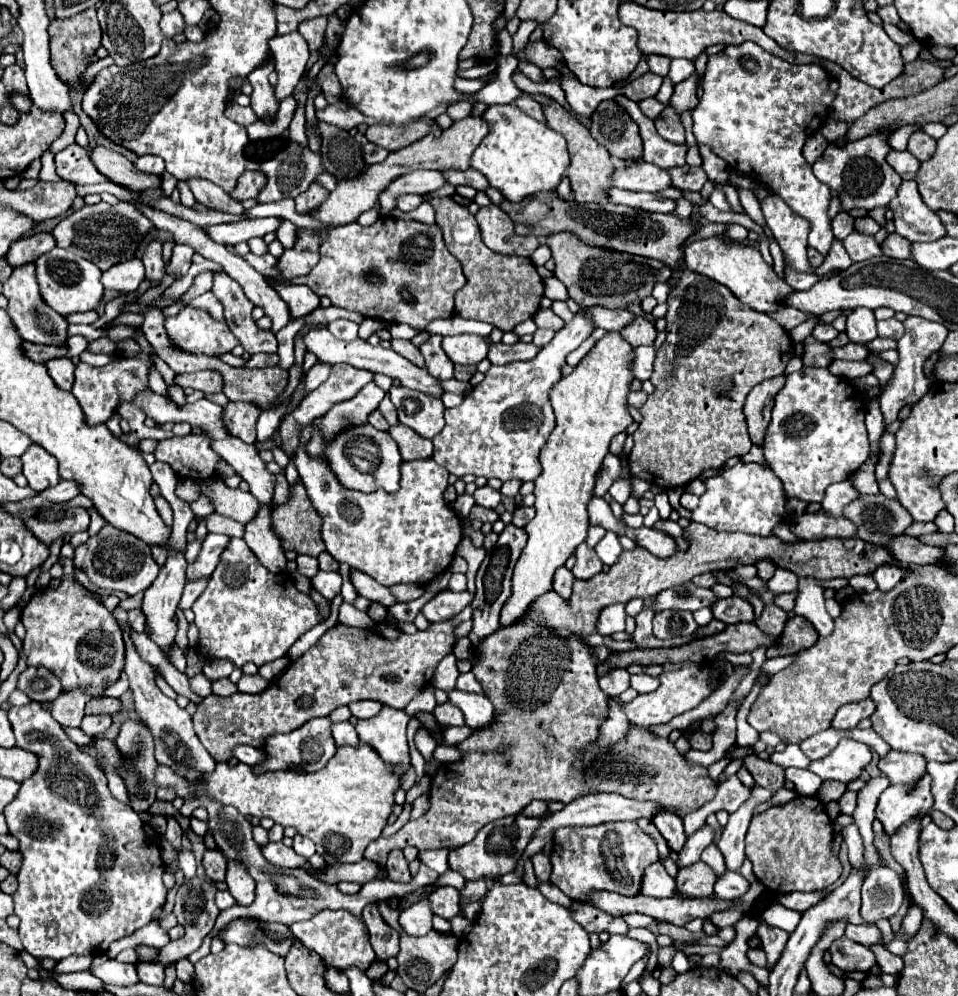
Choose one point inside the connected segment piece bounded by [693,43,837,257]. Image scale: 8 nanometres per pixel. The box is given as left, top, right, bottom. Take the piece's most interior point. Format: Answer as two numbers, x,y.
756,111

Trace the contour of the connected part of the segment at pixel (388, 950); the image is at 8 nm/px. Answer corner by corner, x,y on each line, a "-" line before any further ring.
375,903
367,905
367,909
363,909
363,921
369,929
369,941
377,955
377,961
387,961
389,957
397,957
399,933
383,921

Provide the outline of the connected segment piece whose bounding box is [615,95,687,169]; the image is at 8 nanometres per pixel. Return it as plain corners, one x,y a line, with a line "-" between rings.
623,95
615,97
623,107
627,107
627,113
635,119
635,123
641,129
641,139
643,139
643,161
647,163
655,163
661,169
671,169
671,167
683,167
685,165
685,153
687,153
687,145
675,145
669,143
667,139
663,139
657,129
655,123
643,115
643,111
639,109
639,105

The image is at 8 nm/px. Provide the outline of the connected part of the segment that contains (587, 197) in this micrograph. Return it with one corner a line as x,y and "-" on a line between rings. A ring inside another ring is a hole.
551,101
551,105
545,107
543,111
545,111
547,125
553,131
557,131
559,135
563,135
567,141
569,155
571,155
571,165
567,169
567,177
571,181
575,201
577,203
601,203
601,201
605,201
607,191
611,189
611,175
615,171
615,161
611,159
607,149
603,149
603,145
599,145
581,123
577,123
573,117
569,117
567,111
559,103

